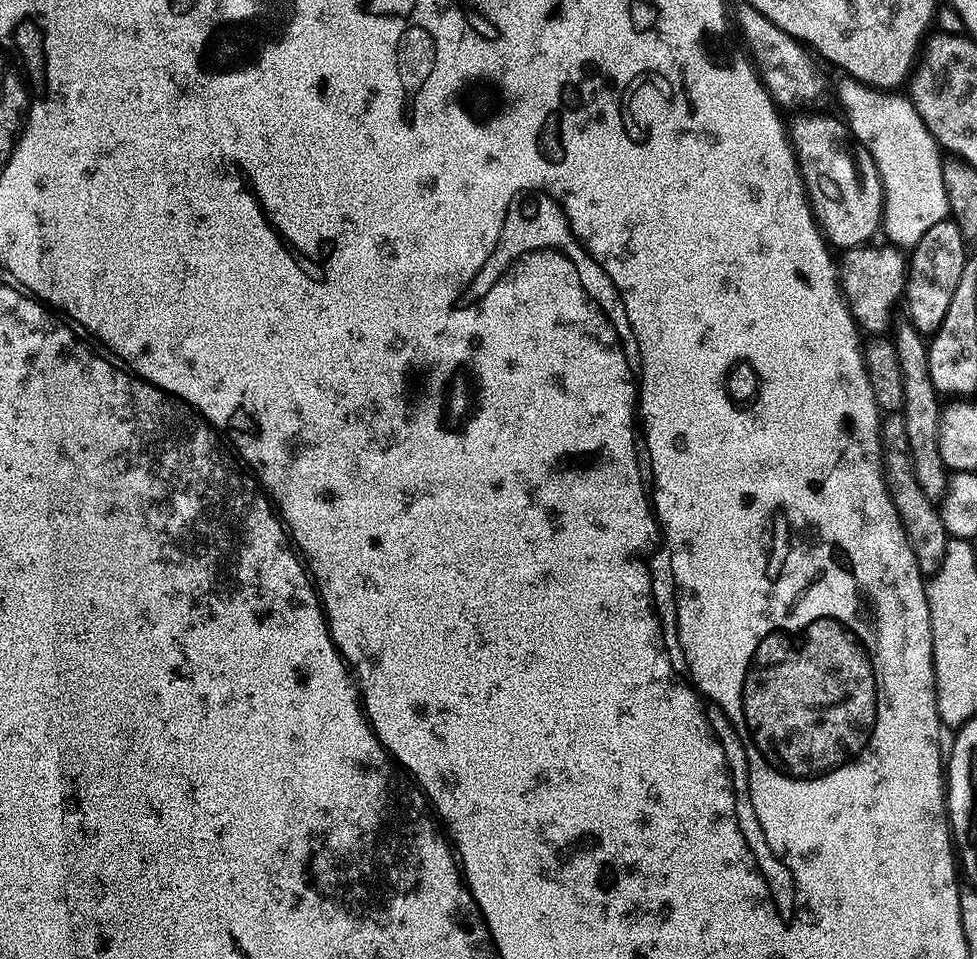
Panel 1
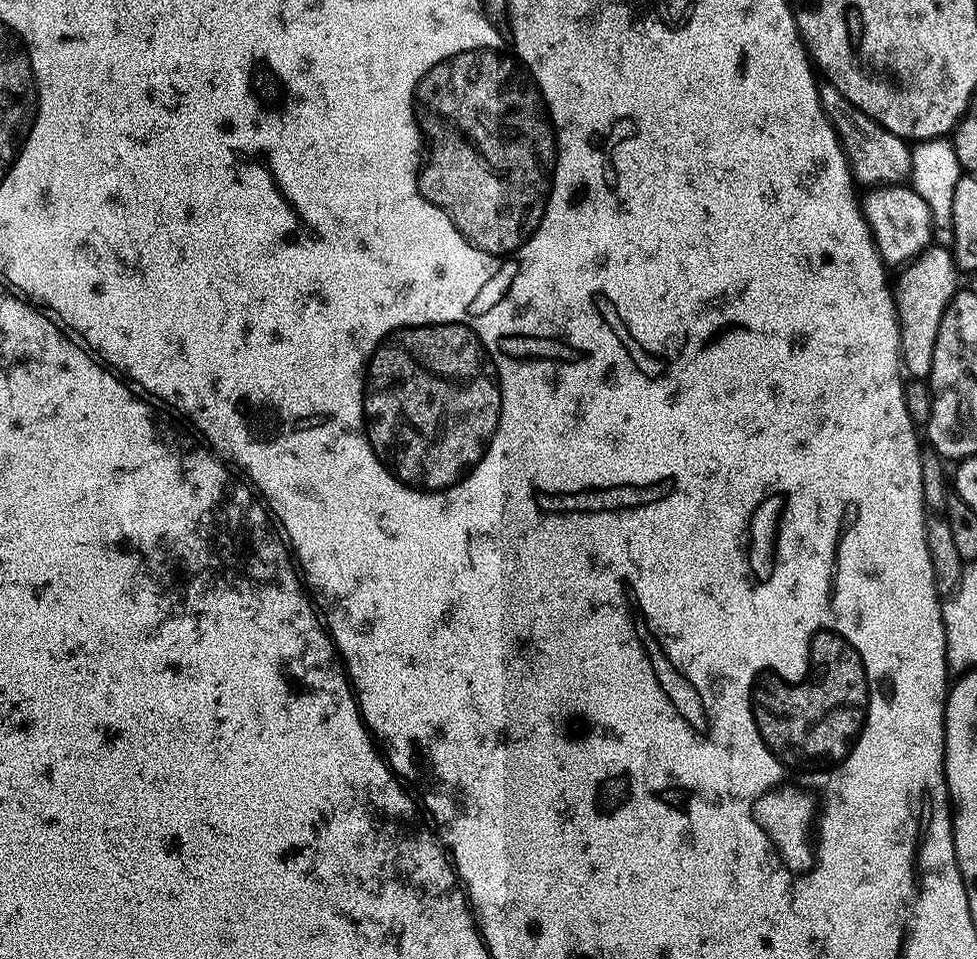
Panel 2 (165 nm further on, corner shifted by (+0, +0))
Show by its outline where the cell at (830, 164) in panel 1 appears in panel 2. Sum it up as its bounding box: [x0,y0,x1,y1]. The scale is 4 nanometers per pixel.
[862,186,934,268]

